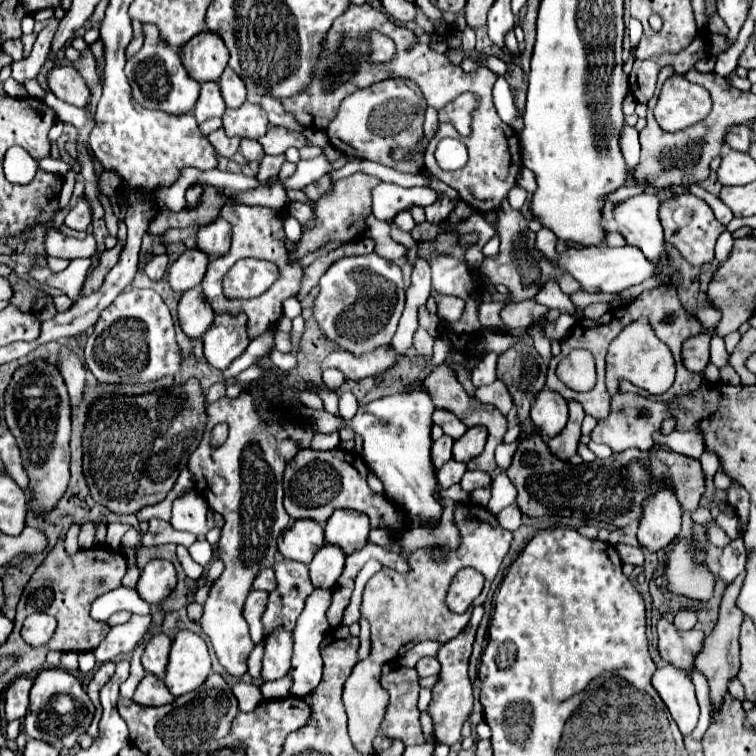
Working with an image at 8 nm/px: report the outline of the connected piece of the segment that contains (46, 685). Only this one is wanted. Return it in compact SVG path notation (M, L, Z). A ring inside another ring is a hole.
M45 668L33 680L31 704L29 704L25 722L23 722L25 734L29 734L31 738L49 742L59 750L71 748L71 746L75 746L79 734L83 734L89 728L89 724L93 720L93 712L95 712L95 708L93 708L93 704L91 704L91 700L89 700L79 678L75 678L69 670L63 670L63 668ZM61 696L69 696L69 700L73 702L71 712L63 712L57 708L57 700Z

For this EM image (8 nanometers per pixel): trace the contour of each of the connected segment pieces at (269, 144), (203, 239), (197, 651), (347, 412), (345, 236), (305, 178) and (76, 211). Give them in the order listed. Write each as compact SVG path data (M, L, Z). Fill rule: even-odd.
M269 128L267 134L263 138L259 138L265 154L285 154L287 148L295 146L295 148L303 148L307 146L307 140L303 134L299 132L291 132L291 130L285 130L285 128Z
M217 216L211 224L201 226L197 232L197 246L209 254L209 258L223 256L231 246L231 224L225 218Z
M179 630L171 644L165 684L173 696L199 688L211 672L211 658L205 640L191 632Z
M347 392L339 398L339 413L342 417L353 417L358 408L359 403L352 393Z
M357 172L357 174L351 174L343 180L337 180L333 184L333 194L329 198L321 198L319 202L315 202L315 216L319 220L319 226L305 232L303 230L303 238L301 242L297 244L297 250L291 252L291 260L299 260L303 258L305 254L317 250L321 244L329 242L329 240L353 240L353 238L359 238L363 236L365 232L365 216L371 214L371 192L373 188L381 184L381 180L377 176L367 176L363 172Z
M317 156L313 160L301 160L297 164L297 172L289 180L285 180L285 188L289 188L289 190L303 190L307 184L317 182L329 170L333 170L333 164L329 166L325 156Z
M79 198L79 202L65 216L65 224L73 230L87 230L91 224L91 204L87 198Z

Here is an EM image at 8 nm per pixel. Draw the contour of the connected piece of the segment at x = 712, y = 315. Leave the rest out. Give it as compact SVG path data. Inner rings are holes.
M697 308L697 318L701 320L701 324L705 324L709 330L719 322L719 312L715 308Z

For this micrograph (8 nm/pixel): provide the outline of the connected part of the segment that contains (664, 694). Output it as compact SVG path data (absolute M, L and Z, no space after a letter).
M665 664L657 668L651 682L671 712L681 734L691 734L699 720L699 704L695 698L695 686L687 672L675 668L673 664Z

